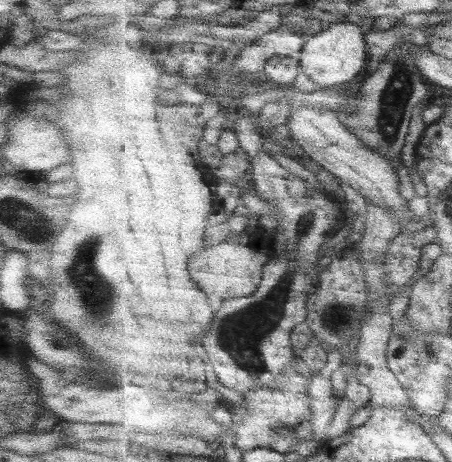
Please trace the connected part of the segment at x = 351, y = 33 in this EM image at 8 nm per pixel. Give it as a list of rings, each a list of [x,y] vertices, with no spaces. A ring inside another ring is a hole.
[[[349,22],[331,24],[327,29],[309,38],[300,59],[302,72],[316,85],[317,89],[331,88],[349,84],[353,77],[366,67],[368,48],[365,33],[359,25]]]

